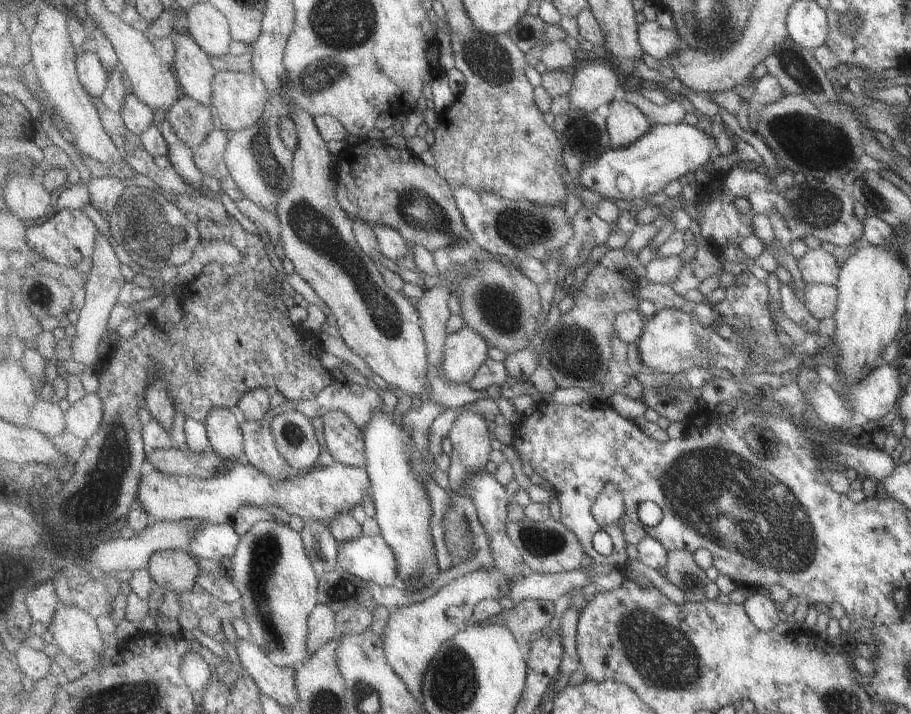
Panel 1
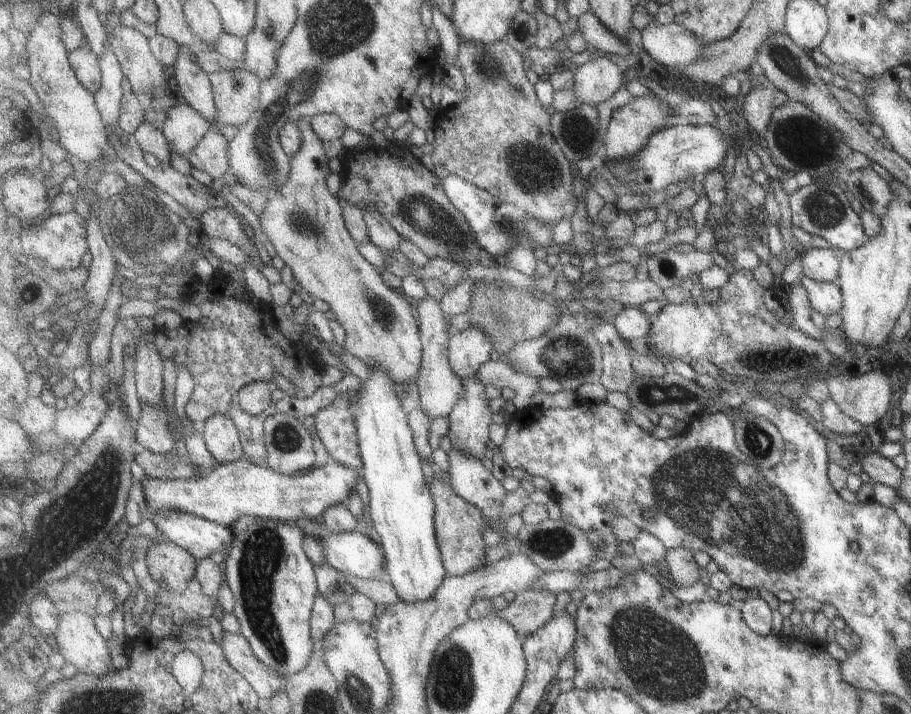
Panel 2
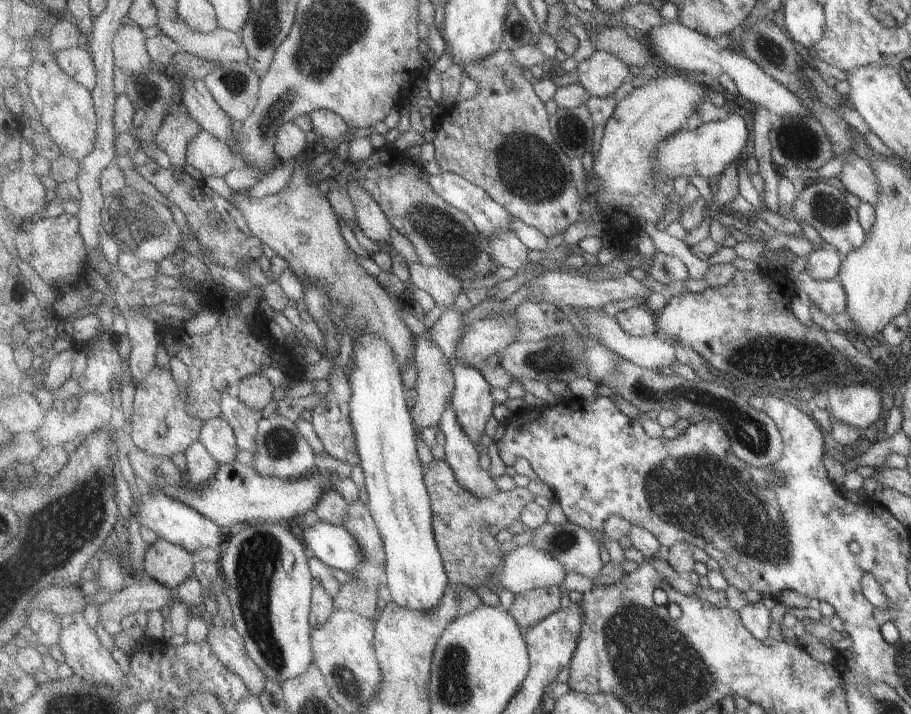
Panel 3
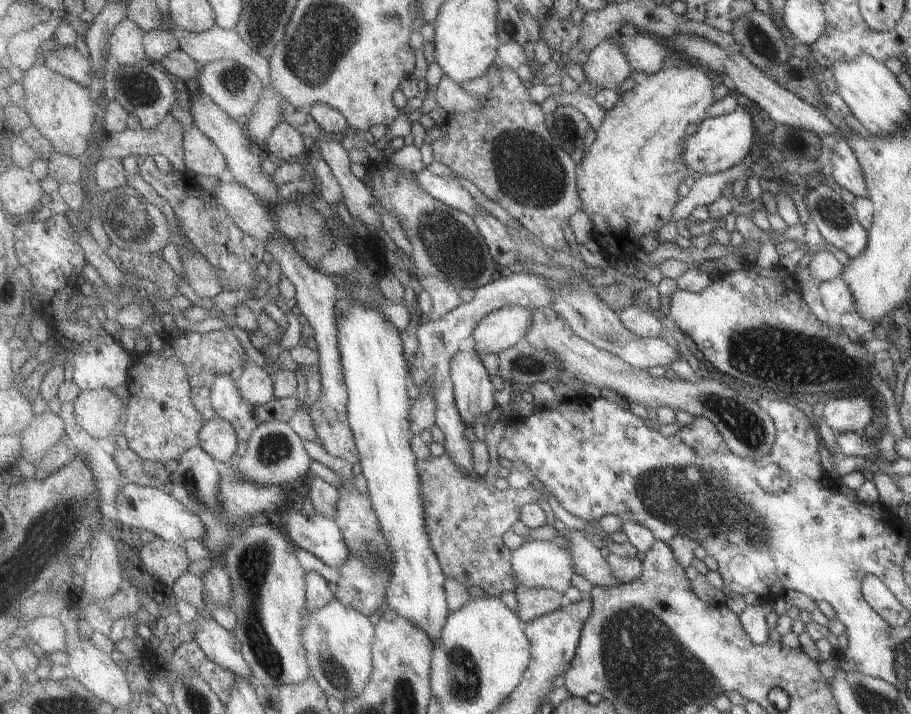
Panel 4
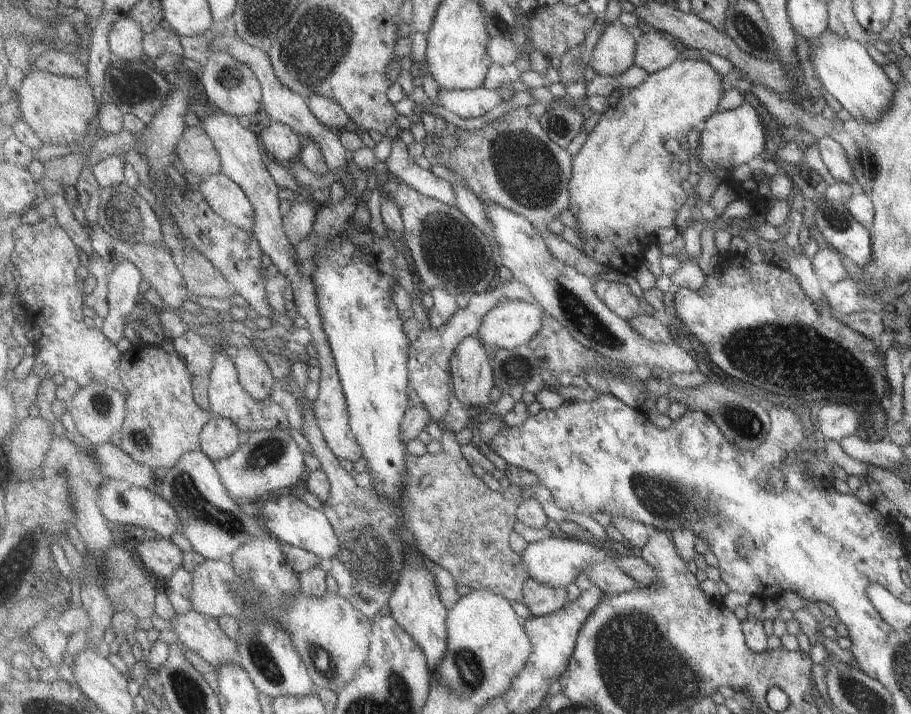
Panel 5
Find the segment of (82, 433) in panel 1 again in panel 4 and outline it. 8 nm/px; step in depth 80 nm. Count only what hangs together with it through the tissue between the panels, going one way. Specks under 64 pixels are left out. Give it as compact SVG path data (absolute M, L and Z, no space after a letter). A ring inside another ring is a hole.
M91 389L72 402L80 428L96 439L104 439L123 420L121 402L111 389ZM49 407L44 413L37 415L34 422L20 433L24 448L22 458L37 466L46 452L63 440L65 432L67 428L63 418Z

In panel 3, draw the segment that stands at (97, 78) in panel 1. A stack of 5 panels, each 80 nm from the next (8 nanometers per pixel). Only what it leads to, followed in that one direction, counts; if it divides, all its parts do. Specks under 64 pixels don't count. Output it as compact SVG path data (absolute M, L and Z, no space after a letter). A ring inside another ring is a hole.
M71 47L56 52L58 63L79 84L92 91L97 86L96 63L90 49Z

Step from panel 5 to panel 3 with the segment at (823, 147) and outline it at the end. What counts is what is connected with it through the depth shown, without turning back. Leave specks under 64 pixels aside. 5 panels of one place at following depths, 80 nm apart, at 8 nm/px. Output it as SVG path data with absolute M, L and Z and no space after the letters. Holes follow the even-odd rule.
M853 150L846 151L841 155L846 155L848 161L842 167L839 179L845 186L846 191L851 192L861 202L872 204L874 207L877 204L878 184L877 175L869 162L857 157Z

